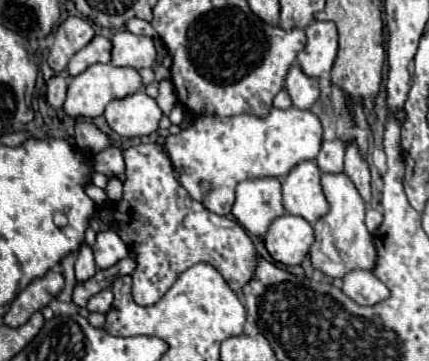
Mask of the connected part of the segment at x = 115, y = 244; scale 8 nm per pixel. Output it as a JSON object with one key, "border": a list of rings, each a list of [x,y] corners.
{"border":[[[106,230],[106,232],[98,232],[96,244],[92,250],[96,256],[96,266],[104,270],[104,268],[114,266],[122,258],[126,258],[130,248],[122,242],[122,238],[114,230]]]}

